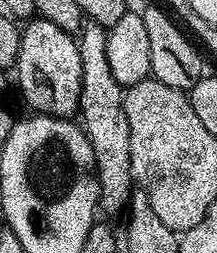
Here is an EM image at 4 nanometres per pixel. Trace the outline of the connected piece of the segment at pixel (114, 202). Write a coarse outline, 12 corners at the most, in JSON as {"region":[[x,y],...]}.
{"region":[[88,19],[78,121],[94,147],[99,208],[134,191],[126,89],[106,60],[105,26]]}

